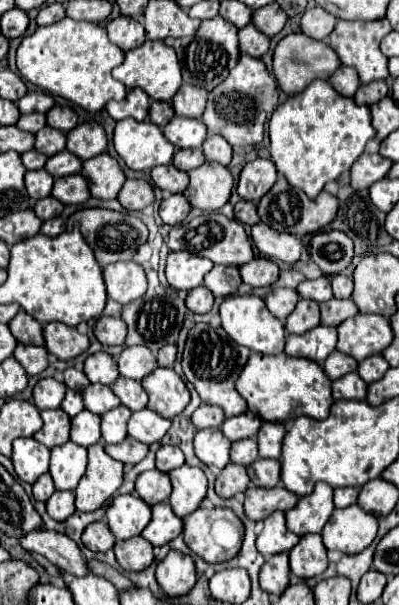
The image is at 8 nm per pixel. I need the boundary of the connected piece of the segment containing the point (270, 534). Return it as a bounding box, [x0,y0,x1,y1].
[256,511,300,555]

